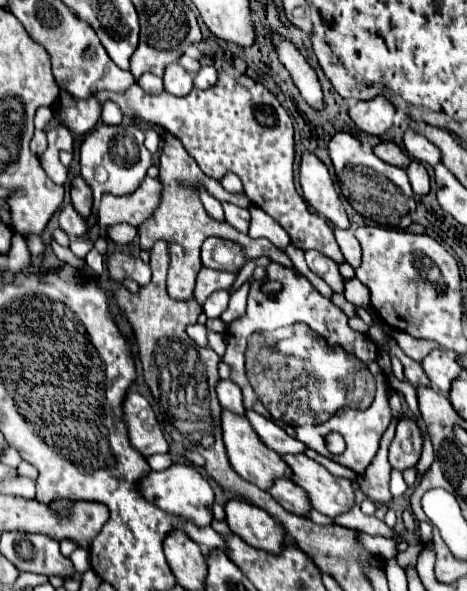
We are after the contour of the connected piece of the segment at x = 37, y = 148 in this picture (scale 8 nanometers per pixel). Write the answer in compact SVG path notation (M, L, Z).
M37 130L35 136L33 136L33 140L31 140L31 152L37 154L37 156L41 156L45 150L47 150L47 136L45 136L45 132Z

